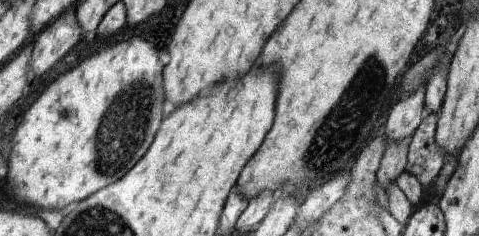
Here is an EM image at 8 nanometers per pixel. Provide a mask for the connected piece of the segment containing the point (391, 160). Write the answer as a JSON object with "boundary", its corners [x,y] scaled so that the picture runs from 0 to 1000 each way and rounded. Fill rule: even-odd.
{"boundary":[[[854,576],[835,589],[831,602],[816,602],[804,636],[793,720],[789,725],[789,771],[795,792],[810,809],[810,792],[825,771],[825,758],[848,725],[852,695],[852,640],[860,602]]]}

